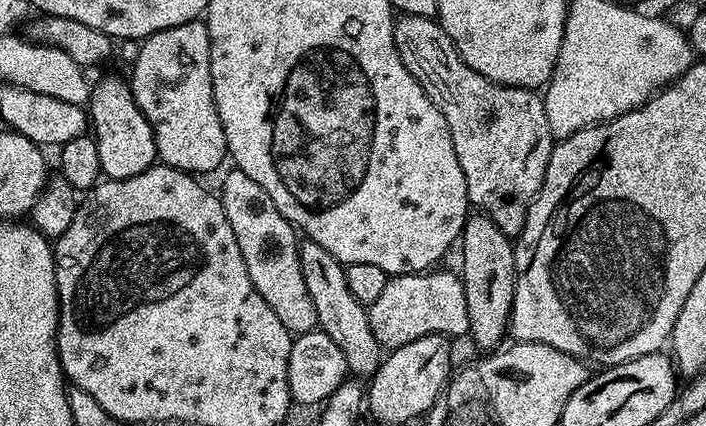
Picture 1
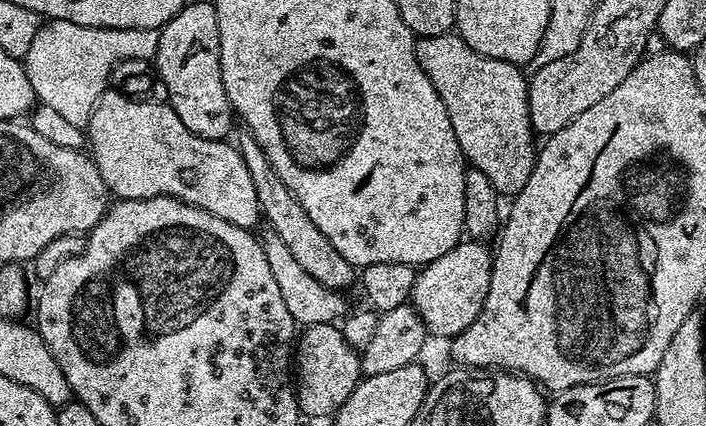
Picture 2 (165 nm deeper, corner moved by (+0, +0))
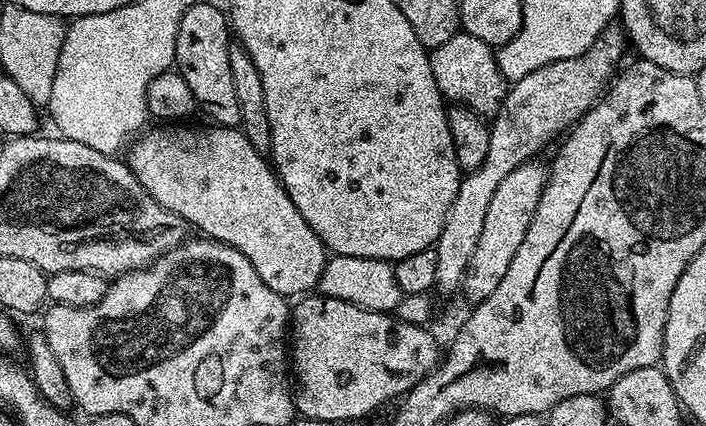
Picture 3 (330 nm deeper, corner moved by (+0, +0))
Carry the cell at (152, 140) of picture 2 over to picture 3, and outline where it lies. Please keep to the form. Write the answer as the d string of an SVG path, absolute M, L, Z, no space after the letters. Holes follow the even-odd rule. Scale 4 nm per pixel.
M149 127L141 131L126 152L128 169L138 178L138 182L142 182L144 189L193 229L200 228L201 237L229 244L234 250L246 254L246 258L250 258L250 266L258 270L258 278L262 278L262 282L266 282L266 286L270 286L270 290L279 296L300 298L311 293L319 285L330 256L318 234L310 230L306 218L298 214L298 206L294 206L265 153L254 150L254 146L250 146L250 138L246 138L239 127L156 127L160 128Z

